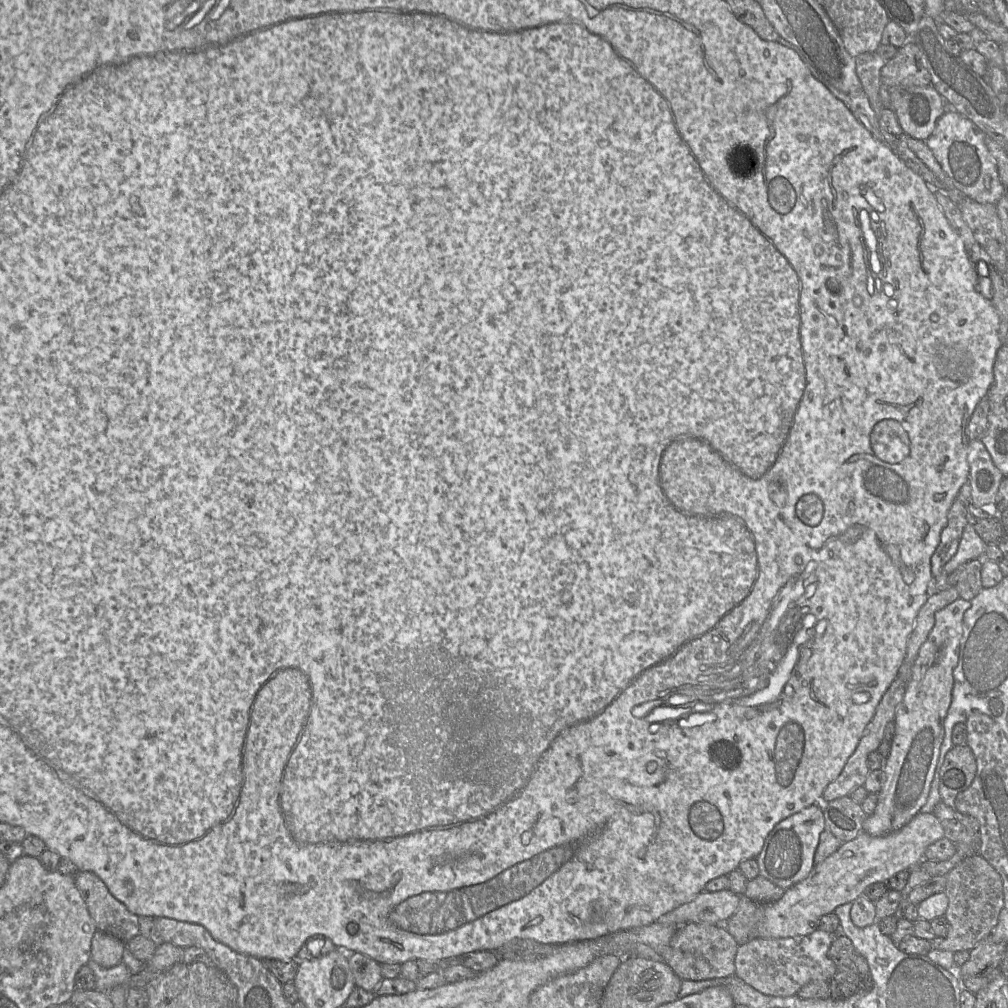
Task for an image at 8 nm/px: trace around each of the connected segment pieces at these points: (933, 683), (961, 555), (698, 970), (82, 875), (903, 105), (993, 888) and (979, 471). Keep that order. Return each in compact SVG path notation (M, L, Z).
M958 598L935 613L935 623L919 649L902 702L895 712L895 734L882 770L884 783L877 794L874 812L863 822L862 830L872 836L885 836L901 829L925 804L944 738L944 719L952 698L953 670L959 660L963 616L971 601Z
M969 521L963 530L957 552L943 567L943 575L951 574L971 560L985 559L986 546L975 531L973 521Z
M689 923L678 927L668 946L661 953L667 964L681 980L711 980L735 975L735 955L738 944L725 926Z
M79 870L73 879L97 930L125 943L140 934L139 917L116 899L95 873Z
M932 86L890 88L891 107L903 133L926 141L945 112L945 100Z
M980 854L966 857L947 874L944 893L948 897L945 918L949 922L946 937L935 937L932 948L944 951L971 951L988 938L996 927L1004 906L1003 881L996 869Z
M981 440L969 441L967 462L971 503L979 508L992 508L1004 475L993 463Z

